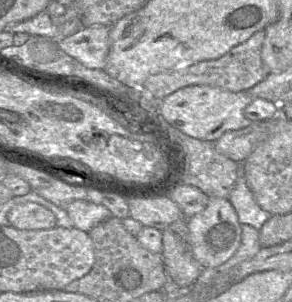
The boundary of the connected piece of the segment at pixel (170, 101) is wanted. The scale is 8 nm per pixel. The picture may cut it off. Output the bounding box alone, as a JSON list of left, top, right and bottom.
[156,85,253,142]

